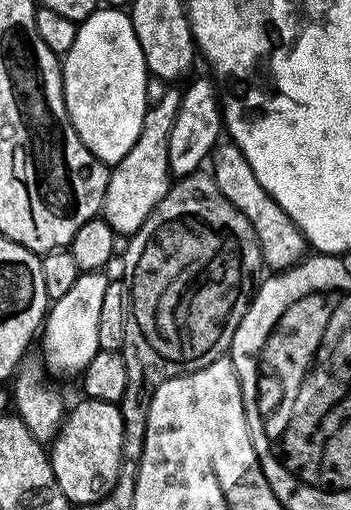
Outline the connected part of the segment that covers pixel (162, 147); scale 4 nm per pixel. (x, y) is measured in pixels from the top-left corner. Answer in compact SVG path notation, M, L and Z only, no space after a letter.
M169 87L162 102L149 107L142 122L142 134L138 134L138 142L130 146L122 162L111 165L102 219L118 236L131 238L144 225L146 218L150 218L150 214L158 206L158 202L162 202L162 198L173 183L174 177L168 170L166 152L170 150L170 130L174 130L174 118L180 109L180 94L179 87Z

